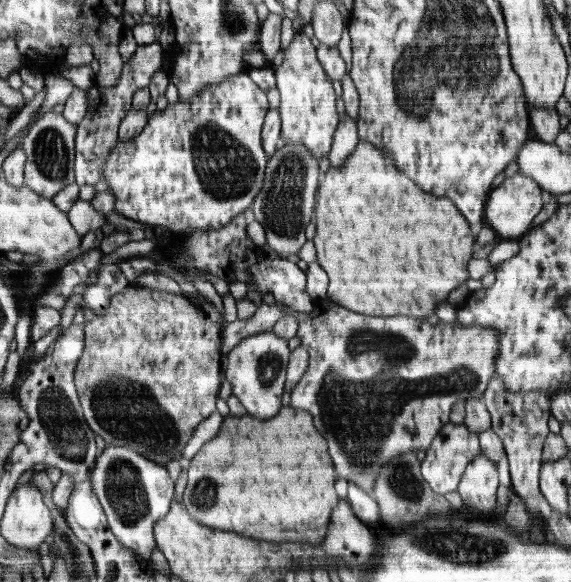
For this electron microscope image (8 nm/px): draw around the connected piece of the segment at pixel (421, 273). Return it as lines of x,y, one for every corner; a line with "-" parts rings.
360,140
356,150
346,158
344,166
340,169
334,169
332,166
318,186
319,192
318,206
313,212
313,220
316,223
316,232
312,240
314,242
317,252
317,263
322,269
328,272
328,288
327,297
333,300
340,306
347,307
348,310
354,311
358,314
374,315
376,317
392,317
396,314
408,314
412,318
424,319
434,314
438,302
447,302
448,294
458,288
460,284
464,284
468,280
468,260
474,254
474,246
476,234
472,232
472,227
468,225
466,217
460,213
458,207
454,205
447,196
437,197
436,195
422,192
420,186
414,184
412,179
408,178
406,174
400,173
394,167
394,160
390,156
384,156
372,142

